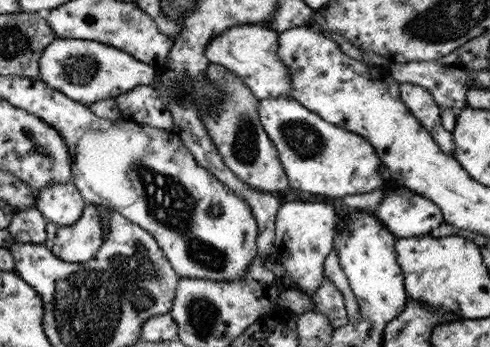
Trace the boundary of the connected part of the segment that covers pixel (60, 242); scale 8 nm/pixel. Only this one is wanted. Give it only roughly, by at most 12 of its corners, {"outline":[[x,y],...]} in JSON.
{"outline":[[85,202],[75,224],[45,225],[55,257],[79,264],[94,258],[103,228]]}

